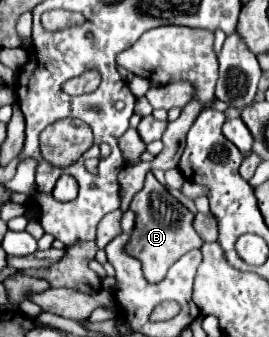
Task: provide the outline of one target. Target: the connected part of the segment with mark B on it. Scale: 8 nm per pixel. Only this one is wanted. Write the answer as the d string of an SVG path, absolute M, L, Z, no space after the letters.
M148 172L144 180L144 188L132 198L130 210L136 214L136 224L130 234L130 240L126 244L126 252L142 262L142 270L148 282L160 282L168 268L186 252L200 248L204 240L196 234L192 222L194 212L190 212L186 206L182 206L168 190L162 186L152 172Z

